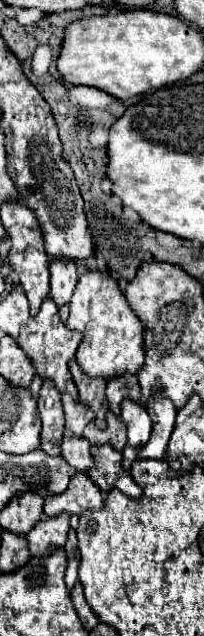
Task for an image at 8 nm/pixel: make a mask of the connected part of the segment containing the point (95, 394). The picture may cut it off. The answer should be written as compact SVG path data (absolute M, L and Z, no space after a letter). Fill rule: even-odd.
M76 360L70 362L70 372L72 372L72 378L78 386L80 400L84 404L88 404L94 412L104 410L104 404L106 404L106 382L104 382L104 378L86 378L84 370L80 370L80 366L76 366Z

